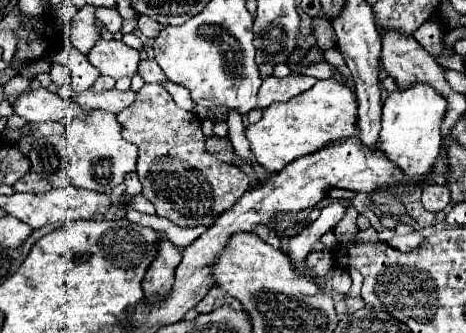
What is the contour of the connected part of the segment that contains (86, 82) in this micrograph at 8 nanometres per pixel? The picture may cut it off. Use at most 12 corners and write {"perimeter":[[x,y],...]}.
{"perimeter":[[77,48],[67,50],[73,90],[85,92],[99,78],[99,70]]}

